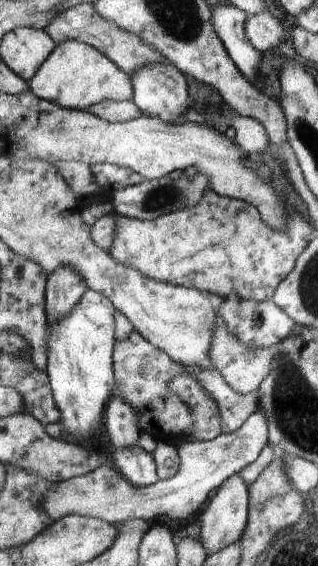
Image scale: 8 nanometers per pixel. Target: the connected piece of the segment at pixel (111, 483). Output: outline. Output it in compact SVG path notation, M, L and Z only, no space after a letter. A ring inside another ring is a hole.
M257 409L232 433L219 434L210 441L195 441L194 443L181 441L177 444L176 451L179 457L179 464L177 472L171 478L162 481L158 480L156 483L146 487L136 487L127 482L115 468L102 466L92 470L85 476L57 483L54 489L46 493L44 509L54 521L64 516L81 515L102 519L103 522L111 523L112 525L129 519L143 519L146 522L150 522L153 516L186 522L188 518L194 519L194 516L202 510L203 504L212 490L216 490L226 478L231 475L237 475L241 468L253 462L263 446L271 446L267 440L267 433L268 426L264 414L260 412L260 409Z

